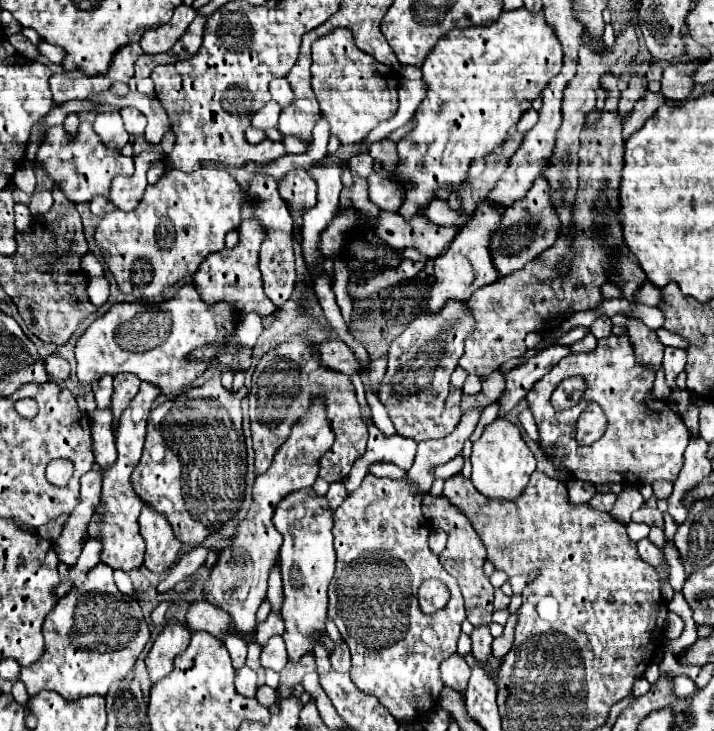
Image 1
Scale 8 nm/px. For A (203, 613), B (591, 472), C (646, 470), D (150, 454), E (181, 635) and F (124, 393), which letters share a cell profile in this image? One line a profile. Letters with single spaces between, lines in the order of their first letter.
A
B C
D
E
F

